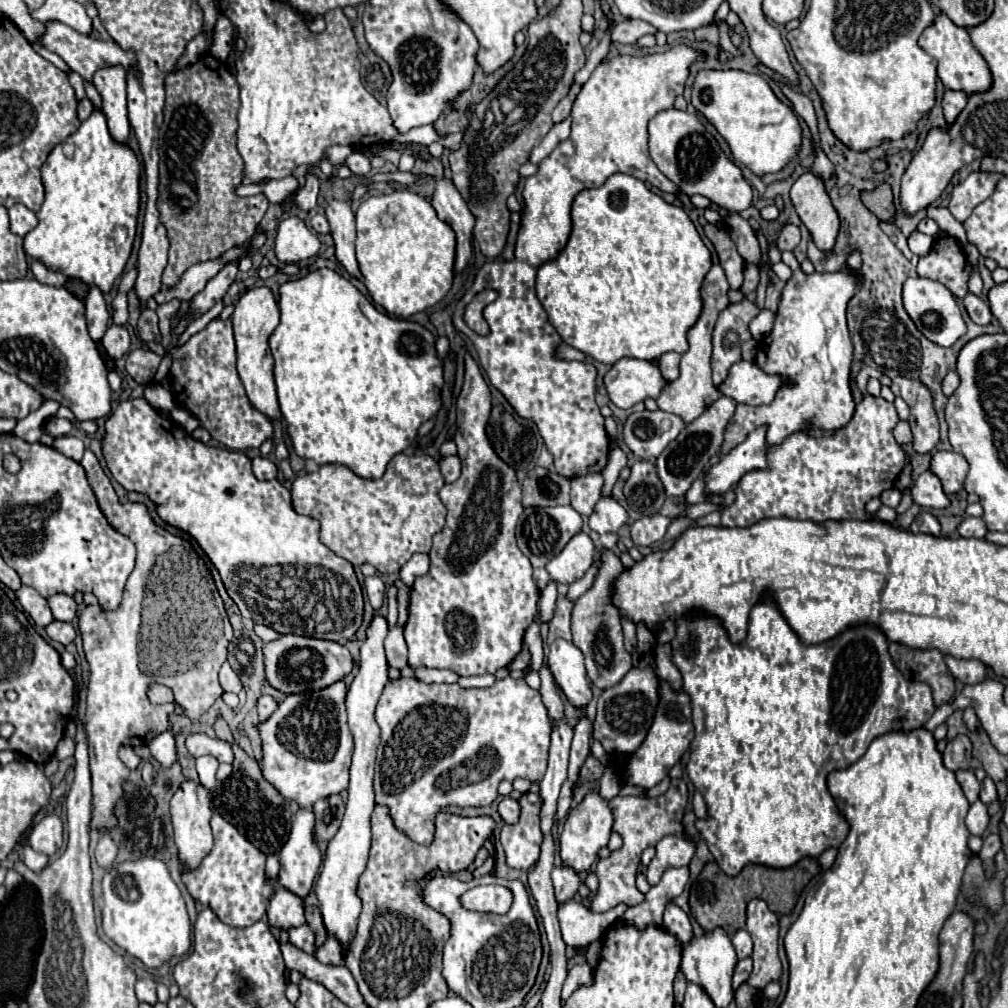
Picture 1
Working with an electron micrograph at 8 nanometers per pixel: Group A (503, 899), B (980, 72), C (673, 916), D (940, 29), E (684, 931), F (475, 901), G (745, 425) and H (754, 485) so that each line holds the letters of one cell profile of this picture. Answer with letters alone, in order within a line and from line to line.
A F
B D
C E
G
H

